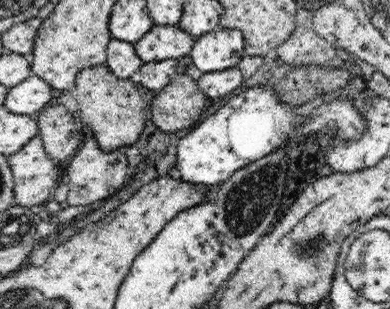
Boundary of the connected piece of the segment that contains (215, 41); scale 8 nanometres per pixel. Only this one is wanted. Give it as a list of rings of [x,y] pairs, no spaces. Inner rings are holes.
[[[236,28],[206,33],[195,42],[191,56],[203,74],[236,68],[246,56],[244,36]]]

